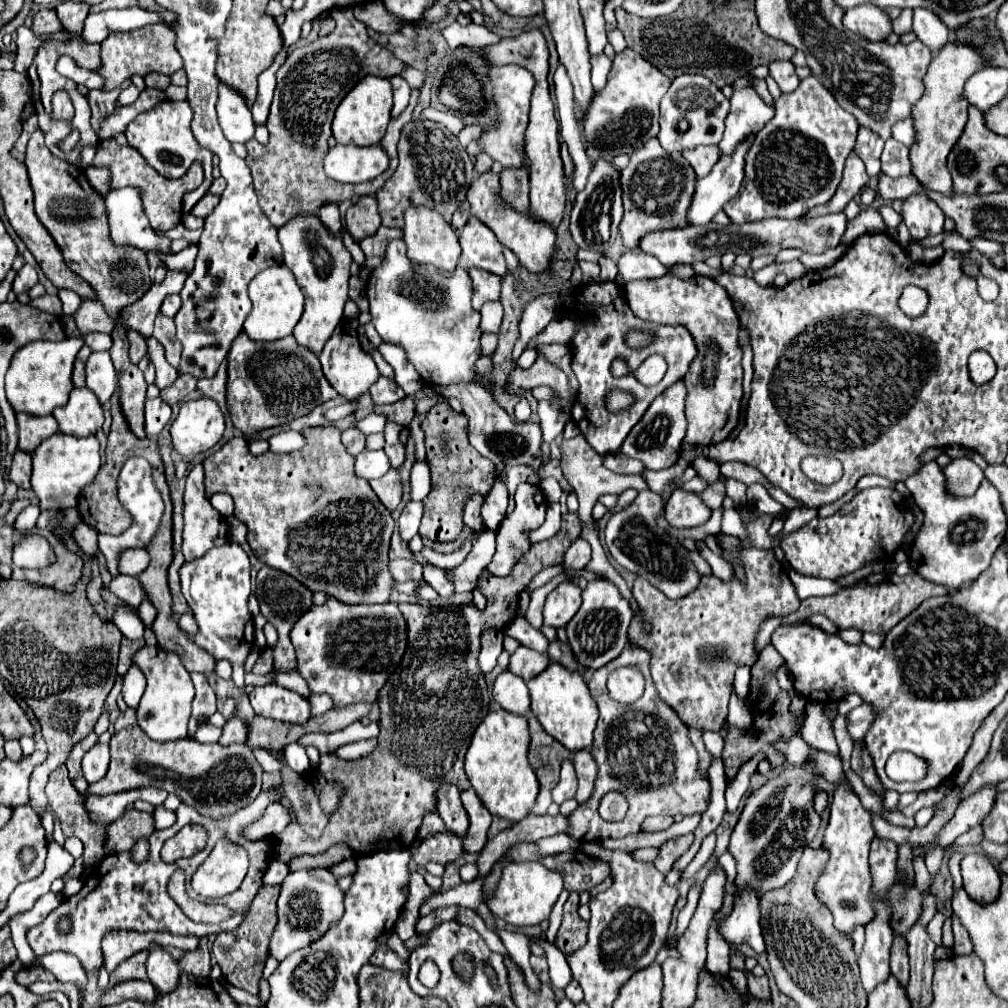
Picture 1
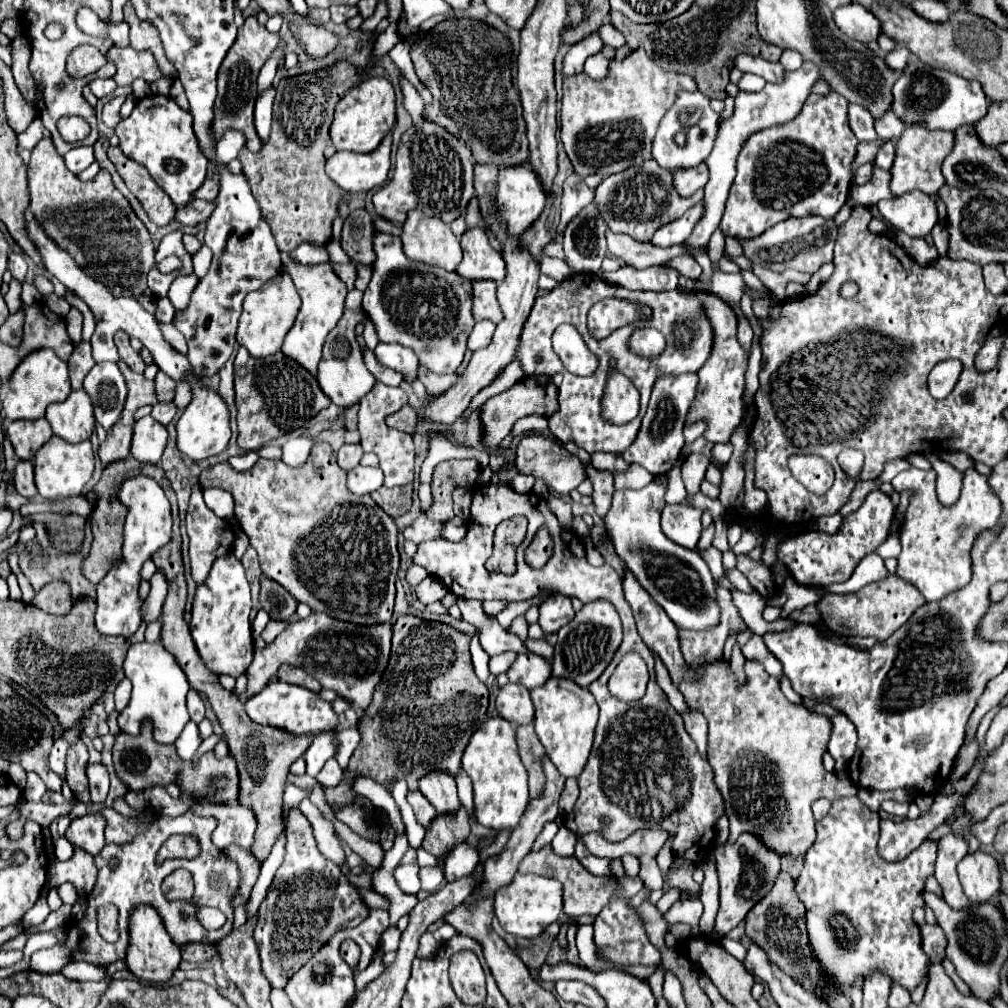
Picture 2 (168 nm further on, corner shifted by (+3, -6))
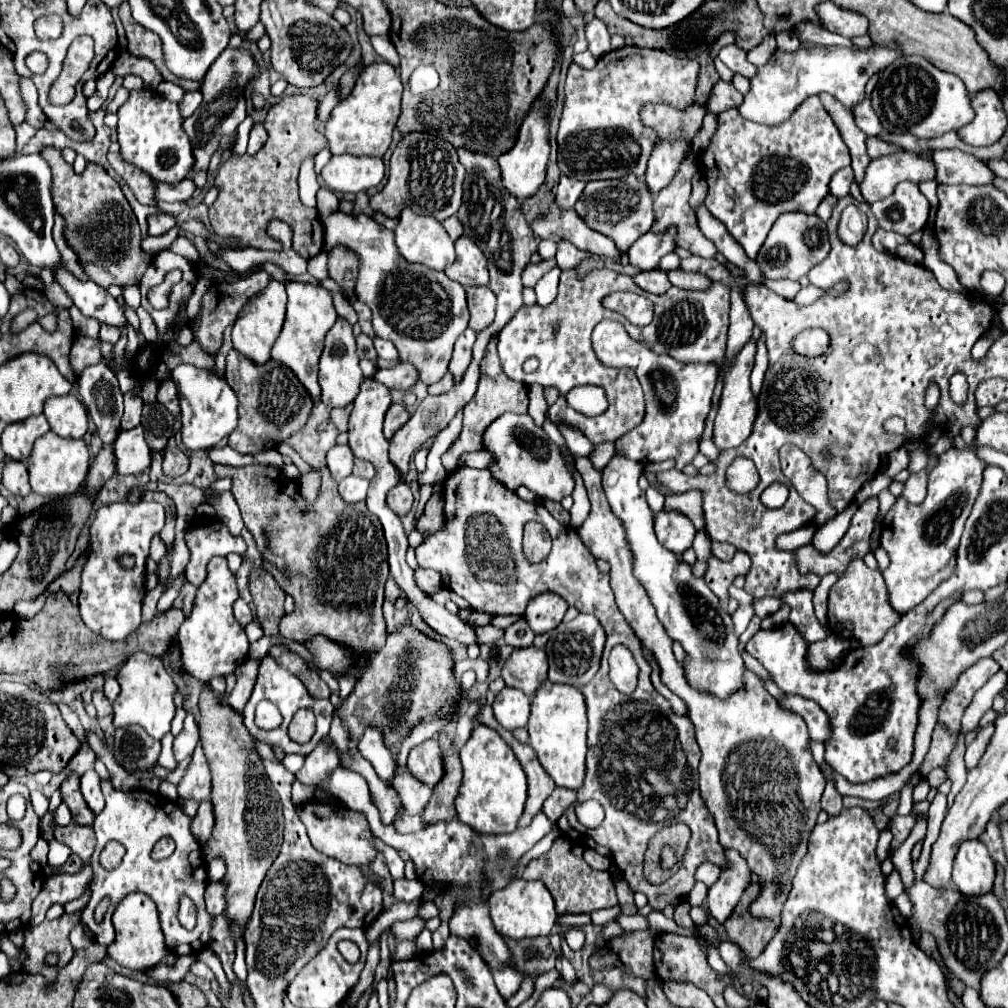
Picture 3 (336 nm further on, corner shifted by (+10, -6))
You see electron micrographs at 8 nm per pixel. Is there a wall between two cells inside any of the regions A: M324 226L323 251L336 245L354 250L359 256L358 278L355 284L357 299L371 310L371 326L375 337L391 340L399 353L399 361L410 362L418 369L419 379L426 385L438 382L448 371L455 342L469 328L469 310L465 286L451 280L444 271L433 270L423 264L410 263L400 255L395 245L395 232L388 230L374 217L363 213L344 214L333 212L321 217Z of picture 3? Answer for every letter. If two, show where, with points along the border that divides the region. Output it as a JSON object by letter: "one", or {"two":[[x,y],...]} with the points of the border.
{"A":"one"}

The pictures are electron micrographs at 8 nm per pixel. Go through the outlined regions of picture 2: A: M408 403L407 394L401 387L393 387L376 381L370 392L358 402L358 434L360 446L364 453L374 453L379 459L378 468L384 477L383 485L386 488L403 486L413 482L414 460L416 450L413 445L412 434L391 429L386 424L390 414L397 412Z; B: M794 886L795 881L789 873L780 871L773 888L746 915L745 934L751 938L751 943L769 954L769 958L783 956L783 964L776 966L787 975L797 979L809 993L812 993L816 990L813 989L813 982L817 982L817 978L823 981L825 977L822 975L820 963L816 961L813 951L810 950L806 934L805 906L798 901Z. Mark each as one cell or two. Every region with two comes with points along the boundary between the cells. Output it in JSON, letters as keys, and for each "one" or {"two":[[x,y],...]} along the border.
{"A":"one","B":"one"}

